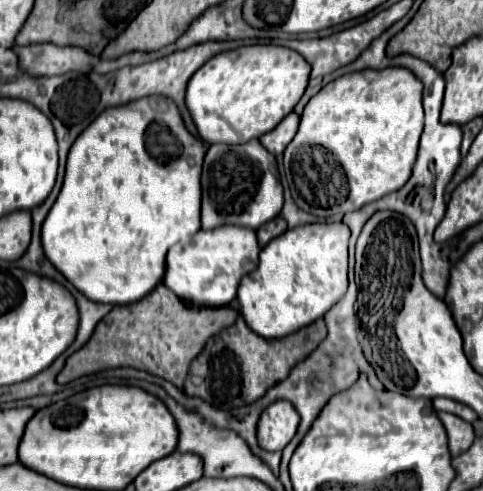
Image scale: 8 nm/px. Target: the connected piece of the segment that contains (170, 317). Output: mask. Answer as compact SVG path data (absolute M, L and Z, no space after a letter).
M160 282L142 300L118 308L114 306L110 314L98 322L92 338L66 360L66 366L58 374L58 384L68 384L74 378L92 374L92 370L100 372L116 366L134 366L182 388L188 366L204 348L206 340L218 334L220 328L234 324L236 316L238 312L226 306L216 310L190 310L180 302L180 298L176 298L176 294L172 294L172 290L168 290L168 286Z

